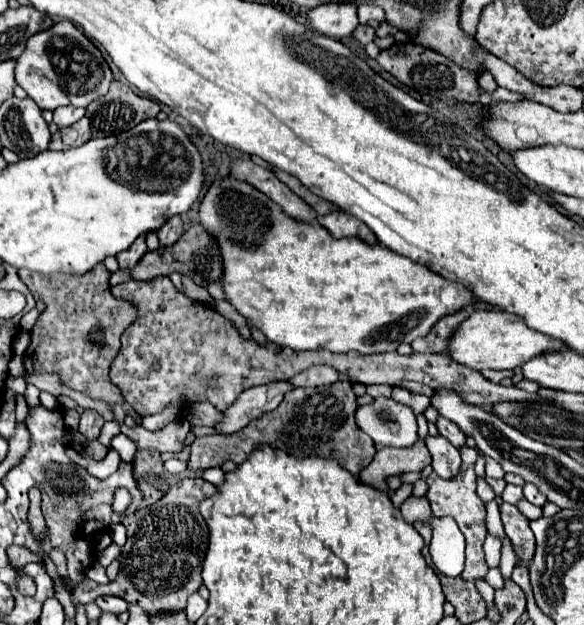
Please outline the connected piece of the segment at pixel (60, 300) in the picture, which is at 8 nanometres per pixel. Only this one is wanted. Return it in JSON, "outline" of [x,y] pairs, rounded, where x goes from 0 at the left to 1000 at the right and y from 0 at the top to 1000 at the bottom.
{"outline":[[[168,421],[144,440],[68,440],[48,430],[34,430],[31,440],[58,478],[79,488],[75,504],[51,530],[55,546],[41,565],[45,597],[96,597],[127,626],[171,638],[188,651],[212,648],[205,622],[188,610],[188,581],[202,568],[212,526],[236,507],[236,494],[226,482],[199,478],[188,469],[182,424]]]}

